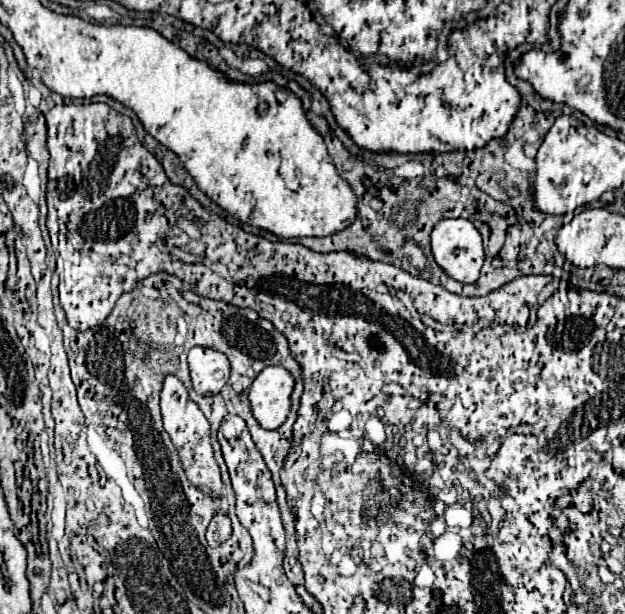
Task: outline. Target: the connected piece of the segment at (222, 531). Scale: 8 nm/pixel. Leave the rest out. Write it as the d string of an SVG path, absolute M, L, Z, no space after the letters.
M216 514L208 526L206 540L210 546L220 546L224 540L228 540L232 534L232 525L230 518L226 514Z

